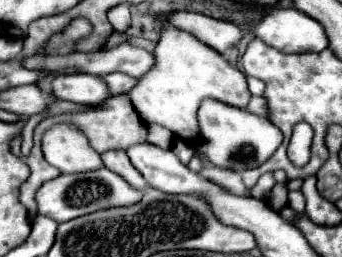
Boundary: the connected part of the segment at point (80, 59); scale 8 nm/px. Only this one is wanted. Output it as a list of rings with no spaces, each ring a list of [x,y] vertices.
[[[123,42],[117,48],[103,48],[97,52],[75,52],[69,56],[34,56],[30,58],[21,58],[21,64],[29,70],[61,70],[61,68],[79,68],[81,72],[87,74],[97,74],[97,76],[107,76],[109,72],[125,72],[133,78],[141,78],[143,74],[147,74],[153,64],[155,64],[155,56],[143,48],[131,46],[129,42]]]

